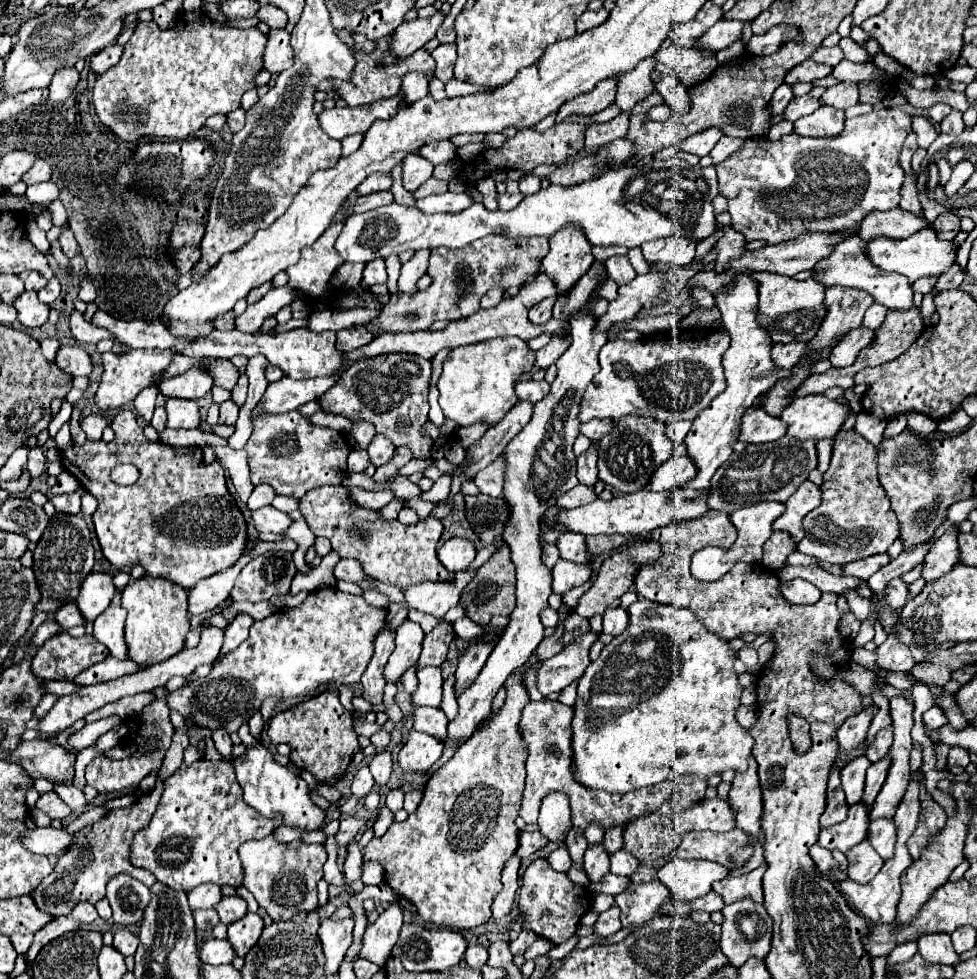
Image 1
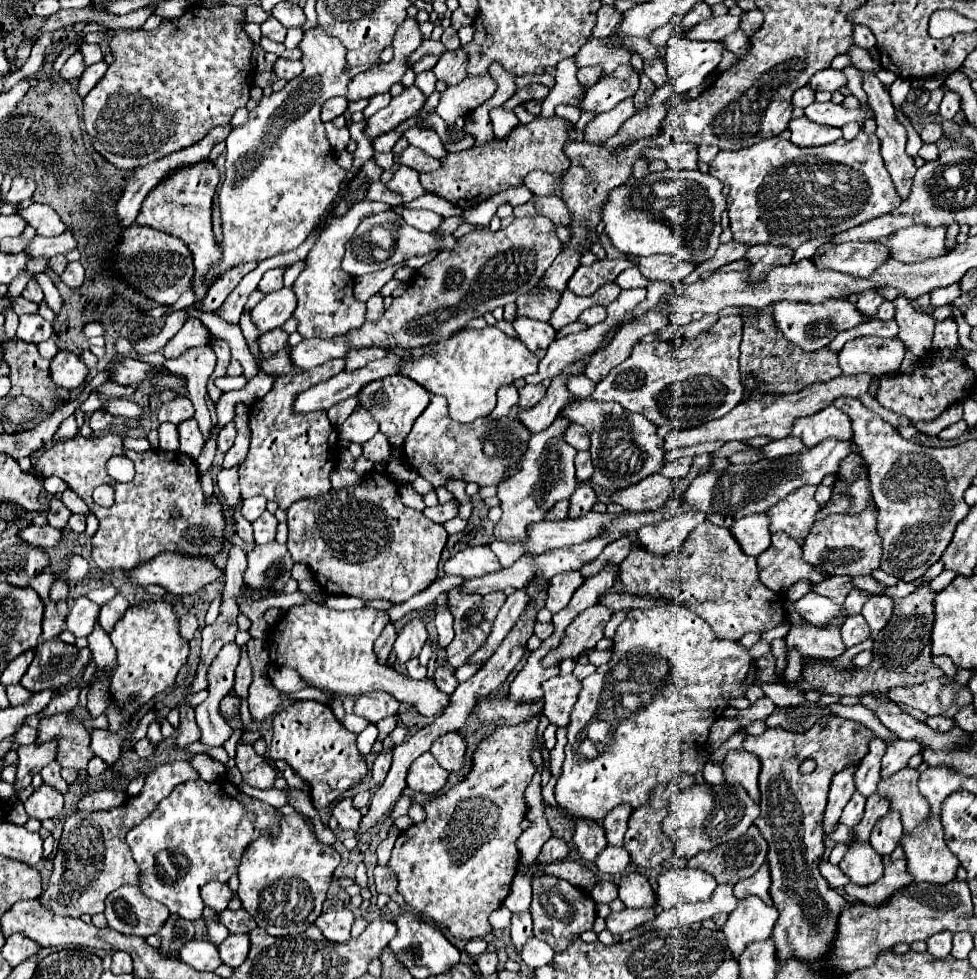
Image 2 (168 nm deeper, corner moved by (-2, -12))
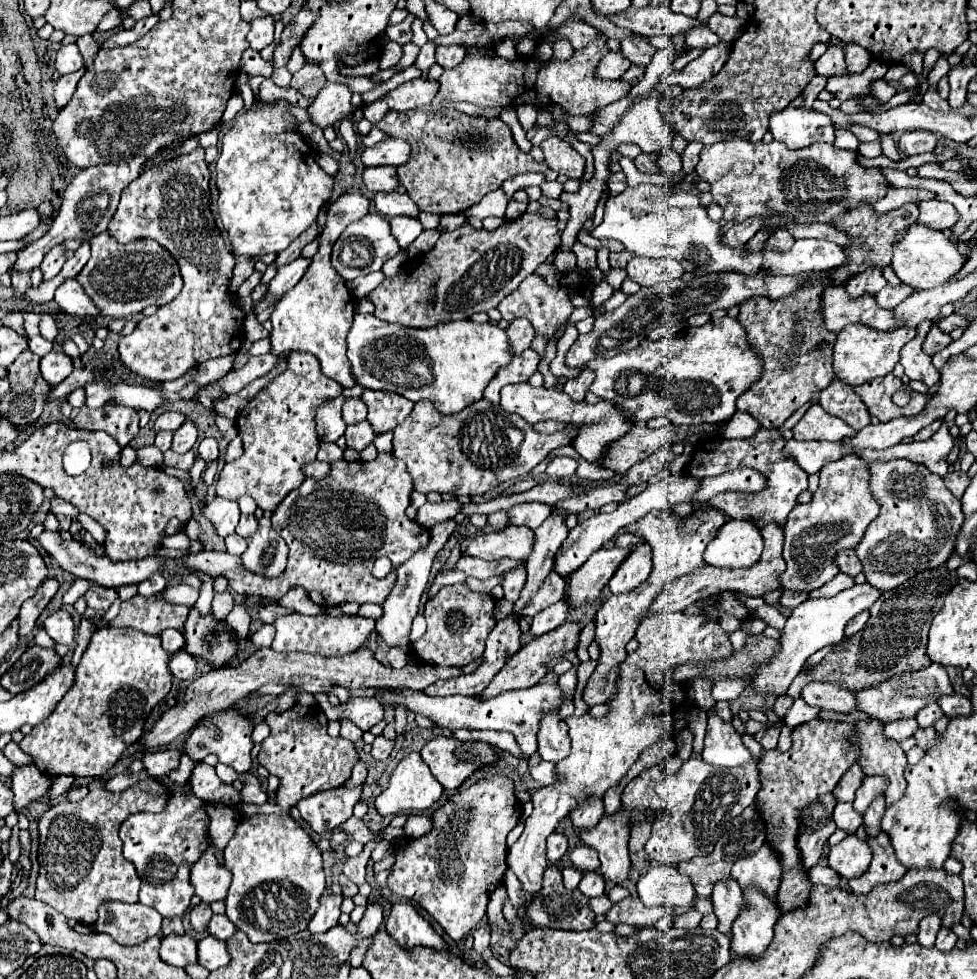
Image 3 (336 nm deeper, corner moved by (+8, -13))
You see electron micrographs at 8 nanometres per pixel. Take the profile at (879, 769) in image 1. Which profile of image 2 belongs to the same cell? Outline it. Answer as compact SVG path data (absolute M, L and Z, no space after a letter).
M897 740L895 744L887 746L887 752L883 756L883 770L881 778L891 778L895 772L903 770L911 756L921 752L921 744L915 740Z

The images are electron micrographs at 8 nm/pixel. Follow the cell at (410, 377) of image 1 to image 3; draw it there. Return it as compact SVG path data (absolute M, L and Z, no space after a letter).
M365 389L361 399L367 403L369 413L367 419L373 425L375 433L393 431L413 409L413 401L387 391L371 391Z

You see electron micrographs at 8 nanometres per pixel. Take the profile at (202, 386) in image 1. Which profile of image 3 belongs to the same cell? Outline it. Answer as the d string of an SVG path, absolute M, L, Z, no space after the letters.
M165 411L157 417L153 429L159 433L159 431L177 431L181 425L185 423L185 415L181 413L175 413L175 411Z

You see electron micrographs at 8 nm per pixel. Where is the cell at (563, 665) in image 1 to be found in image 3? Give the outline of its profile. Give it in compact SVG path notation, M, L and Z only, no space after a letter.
M549 713L541 721L541 729L537 733L537 753L541 759L557 763L569 755L571 741L567 735L567 725L559 721L559 713Z

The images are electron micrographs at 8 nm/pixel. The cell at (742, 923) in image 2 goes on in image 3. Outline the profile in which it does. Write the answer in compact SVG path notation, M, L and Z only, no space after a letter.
M725 877L725 881L717 881L717 885L713 885L711 901L713 901L713 913L719 919L717 929L729 935L737 913L741 913L741 909L745 907L741 887L737 885L737 881L733 881L733 877Z

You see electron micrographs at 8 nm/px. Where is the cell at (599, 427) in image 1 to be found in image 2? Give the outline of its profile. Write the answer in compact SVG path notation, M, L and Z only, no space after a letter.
M571 424L565 432L565 442L569 442L575 450L589 450L591 440L587 436L587 430L579 424Z

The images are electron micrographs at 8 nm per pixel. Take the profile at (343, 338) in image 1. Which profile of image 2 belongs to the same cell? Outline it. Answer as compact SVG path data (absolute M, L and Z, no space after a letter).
M335 358L303 374L279 376L275 380L275 386L261 400L251 404L251 412L249 412L251 448L247 460L239 468L243 498L253 498L261 494L267 500L277 502L281 510L287 510L291 504L303 498L323 496L331 490L329 476L337 464L335 460L335 446L339 440L337 430L327 420L327 412L295 414L293 400L299 392L323 380L329 380L341 370L345 370L345 360Z

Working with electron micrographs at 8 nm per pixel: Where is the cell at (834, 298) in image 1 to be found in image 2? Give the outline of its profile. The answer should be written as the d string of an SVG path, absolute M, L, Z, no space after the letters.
M865 290L865 292L859 292L859 294L851 294L851 296L847 296L847 300L859 312L863 312L863 316L869 316L869 318L875 316L879 304L883 304L883 298L877 292L873 292L873 290Z

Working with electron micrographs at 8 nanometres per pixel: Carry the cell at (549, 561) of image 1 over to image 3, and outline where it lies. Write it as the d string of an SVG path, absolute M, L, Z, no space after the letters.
M509 525L507 529L501 529L501 531L477 535L465 547L463 553L485 559L485 561L501 559L501 557L525 561L531 553L531 547L533 547L533 531L529 527Z

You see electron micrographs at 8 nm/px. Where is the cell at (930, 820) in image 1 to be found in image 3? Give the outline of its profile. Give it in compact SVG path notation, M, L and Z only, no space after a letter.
M873 717L855 723L857 739L861 743L857 763L861 765L865 775L885 775L889 779L889 787L885 789L885 801L887 805L893 805L905 793L907 783L903 771L907 767L907 759L897 741L885 739L883 727L885 725Z

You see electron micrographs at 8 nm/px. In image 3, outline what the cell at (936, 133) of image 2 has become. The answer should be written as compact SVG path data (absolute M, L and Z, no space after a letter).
M909 131L899 137L899 151L909 157L909 155L919 155L919 153L931 153L935 149L935 135L929 131Z

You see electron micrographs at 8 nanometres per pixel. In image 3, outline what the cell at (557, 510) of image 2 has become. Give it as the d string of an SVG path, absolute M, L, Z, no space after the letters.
M519 503L509 509L509 525L525 525L537 529L549 517L549 505L545 503Z

